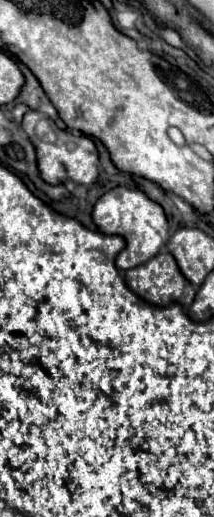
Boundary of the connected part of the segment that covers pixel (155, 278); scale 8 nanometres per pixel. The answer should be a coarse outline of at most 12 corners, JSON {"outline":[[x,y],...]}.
{"outline":[[167,251],[127,269],[135,295],[159,307],[193,303],[195,285]]}

